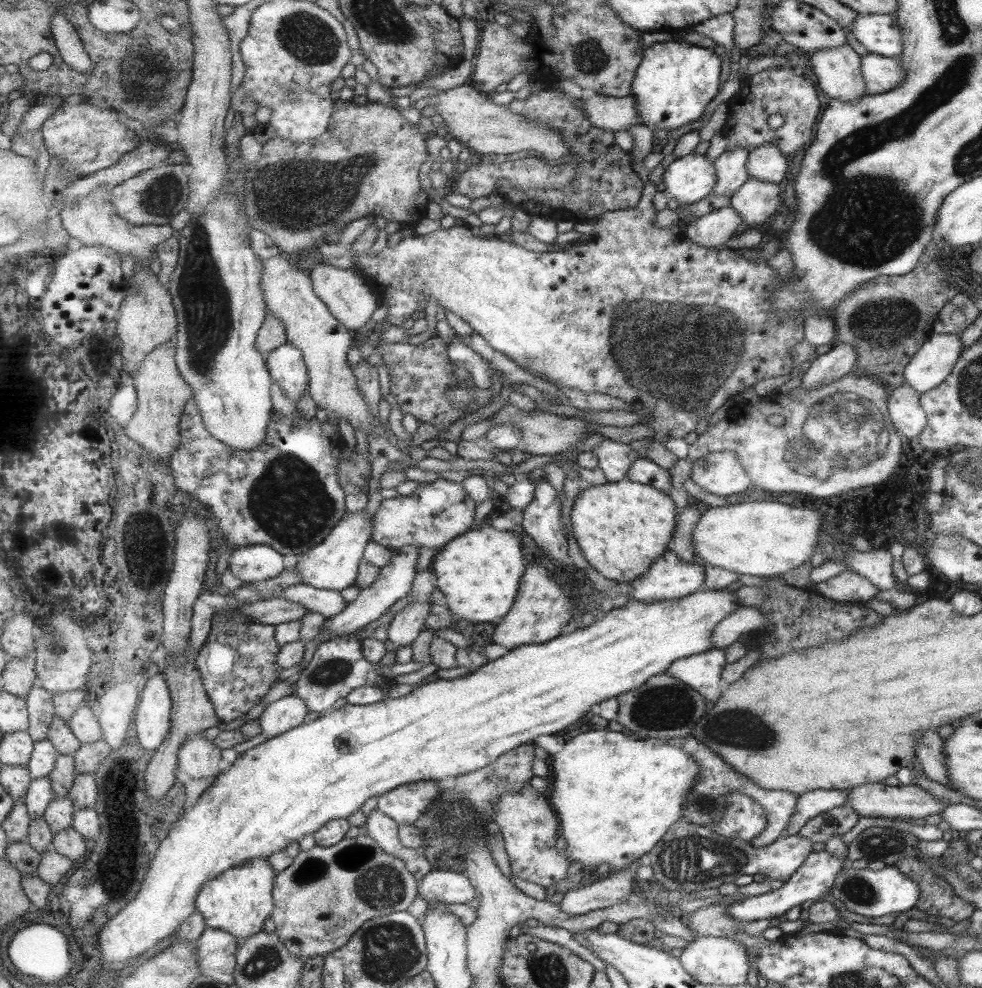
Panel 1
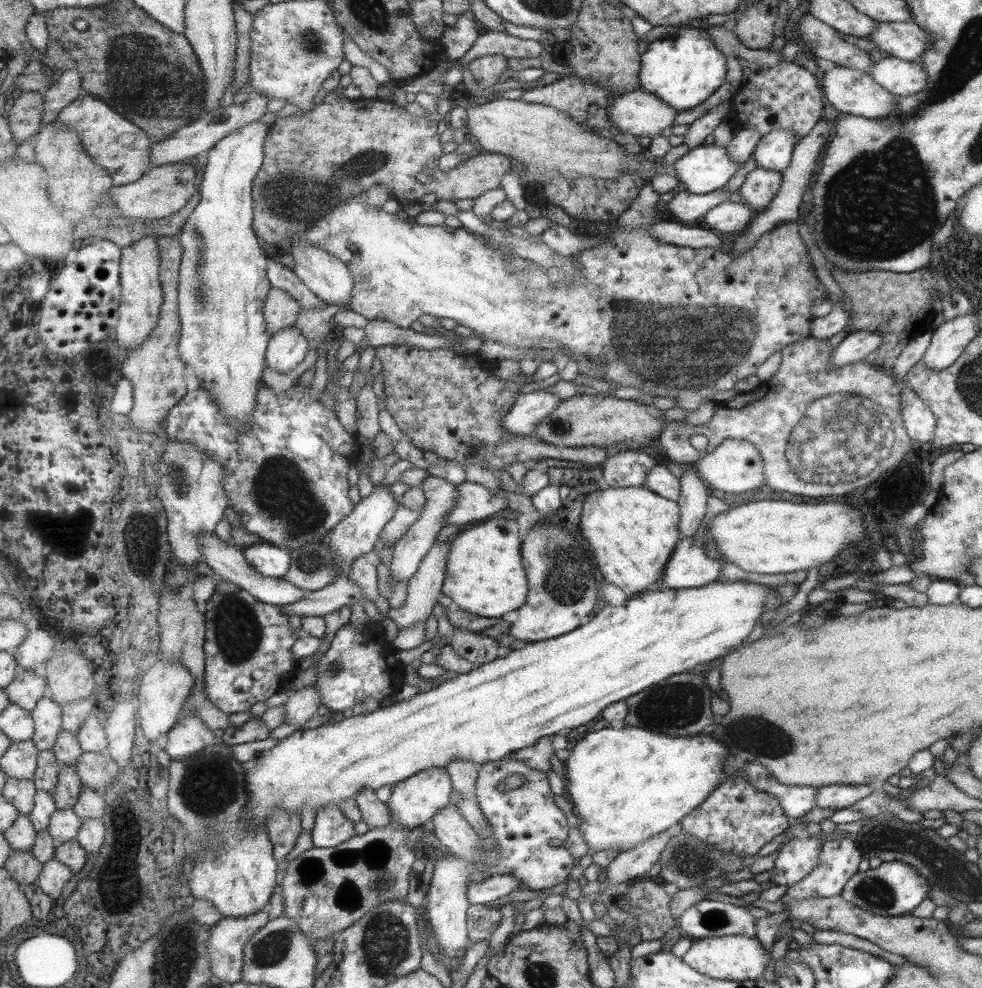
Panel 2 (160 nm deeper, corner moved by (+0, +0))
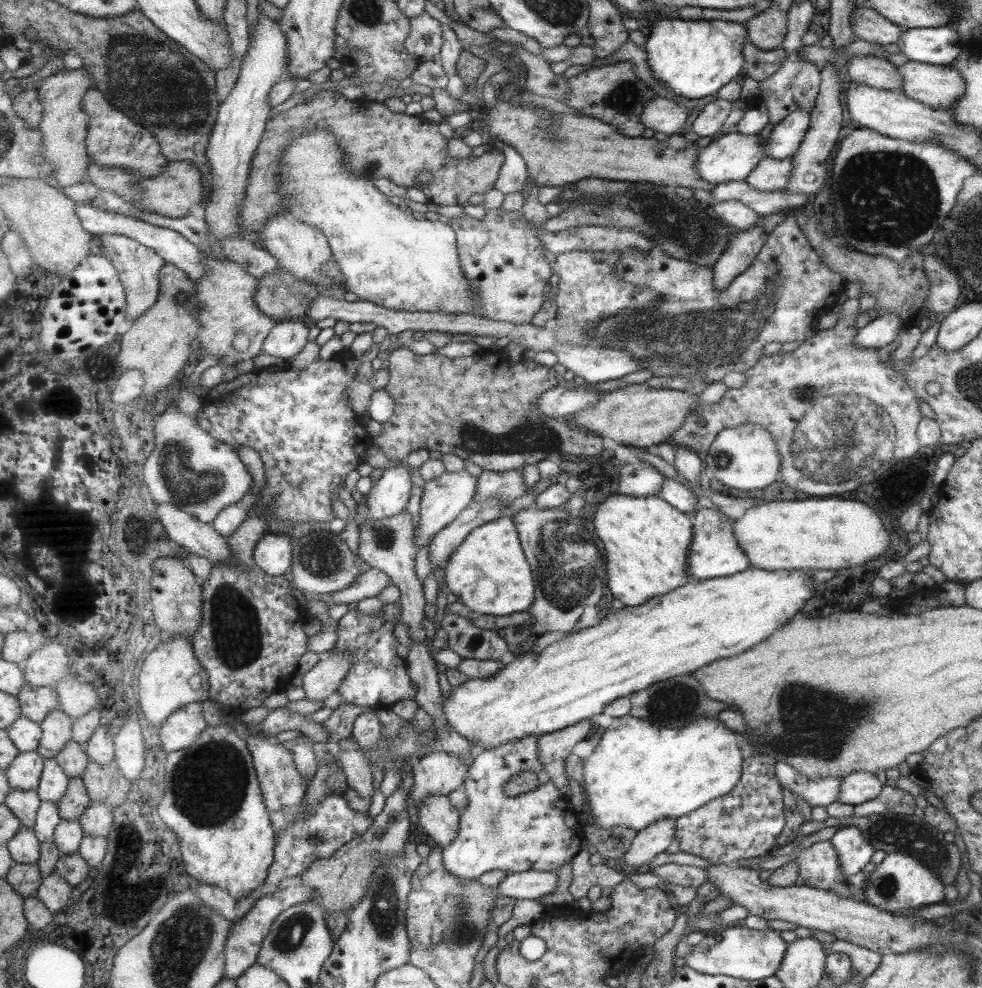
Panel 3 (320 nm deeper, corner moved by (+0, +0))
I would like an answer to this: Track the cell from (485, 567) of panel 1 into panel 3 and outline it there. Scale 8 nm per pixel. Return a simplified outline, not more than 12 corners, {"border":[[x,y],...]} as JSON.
{"border":[[513,517],[450,556],[449,591],[475,614],[525,612],[535,578]]}

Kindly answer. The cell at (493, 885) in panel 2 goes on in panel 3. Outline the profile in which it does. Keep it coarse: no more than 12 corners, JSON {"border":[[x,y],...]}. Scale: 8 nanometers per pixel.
{"border":[[556,872],[509,874],[493,890],[515,900],[539,901],[555,892]]}

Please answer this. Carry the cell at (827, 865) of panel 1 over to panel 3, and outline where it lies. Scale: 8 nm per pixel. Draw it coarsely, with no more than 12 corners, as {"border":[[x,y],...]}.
{"border":[[855,826],[837,829],[829,840],[841,853],[844,876],[869,864],[874,850]]}

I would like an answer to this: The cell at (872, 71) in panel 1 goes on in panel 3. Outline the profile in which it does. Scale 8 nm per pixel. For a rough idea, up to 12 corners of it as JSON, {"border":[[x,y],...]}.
{"border":[[908,60],[899,92],[948,108],[966,92],[951,67]]}

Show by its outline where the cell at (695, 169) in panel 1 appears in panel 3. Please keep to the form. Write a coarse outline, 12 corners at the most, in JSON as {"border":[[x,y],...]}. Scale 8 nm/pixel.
{"border":[[736,130],[698,153],[711,184],[744,181],[765,158],[759,136]]}

